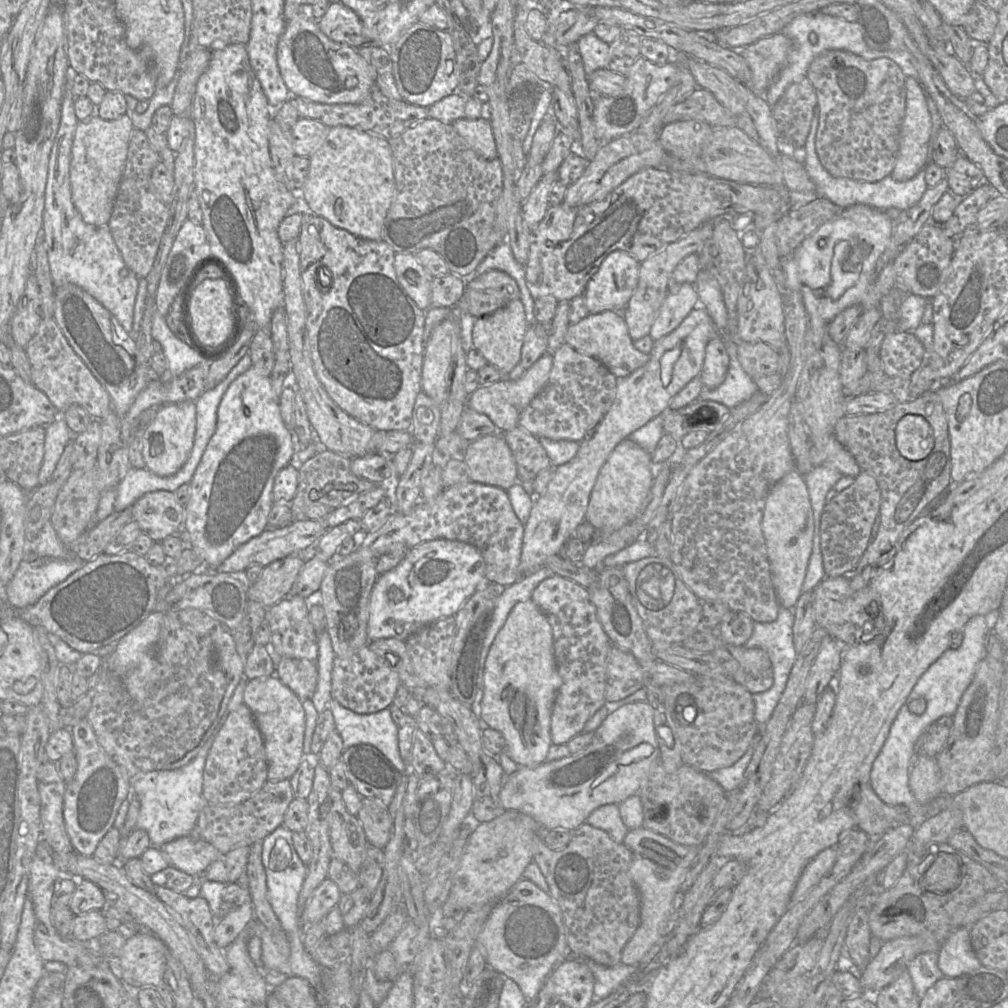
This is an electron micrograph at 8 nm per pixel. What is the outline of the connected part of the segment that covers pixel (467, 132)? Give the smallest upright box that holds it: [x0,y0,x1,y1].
[452,117,498,159]

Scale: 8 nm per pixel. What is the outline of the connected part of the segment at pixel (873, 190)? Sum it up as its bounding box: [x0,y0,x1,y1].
[803,105,928,211]

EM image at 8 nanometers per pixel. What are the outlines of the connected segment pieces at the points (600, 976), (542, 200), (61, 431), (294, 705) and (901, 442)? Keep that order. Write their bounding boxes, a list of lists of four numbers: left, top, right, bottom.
[[579,959,639,1002],[522,172,557,230],[38,415,75,485],[243,675,305,781],[896,414,934,461]]

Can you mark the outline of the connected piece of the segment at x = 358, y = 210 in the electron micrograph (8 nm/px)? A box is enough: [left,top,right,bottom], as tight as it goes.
[298,127,395,240]

